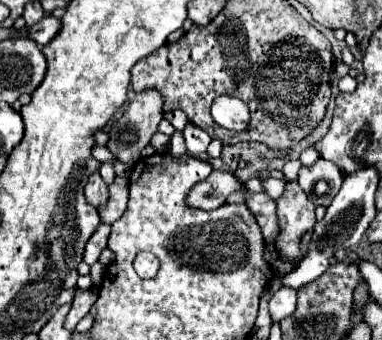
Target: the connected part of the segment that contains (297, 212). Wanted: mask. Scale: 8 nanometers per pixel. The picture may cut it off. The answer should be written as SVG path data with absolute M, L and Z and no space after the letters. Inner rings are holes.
M296 181L286 183L284 193L280 195L280 199L276 199L276 215L278 215L280 233L276 237L278 261L274 265L274 273L276 277L282 277L284 273L290 273L298 267L298 265L290 265L292 261L298 263L302 261L300 239L316 223L314 205L310 203L310 199Z

